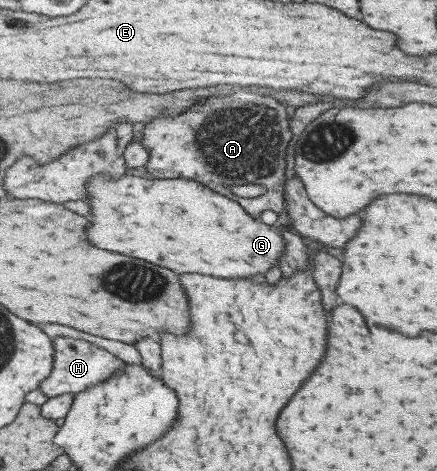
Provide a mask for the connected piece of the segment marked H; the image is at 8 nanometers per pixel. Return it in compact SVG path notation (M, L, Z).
M57 337L55 343L55 363L51 375L43 381L40 386L41 392L51 399L65 395L66 393L83 393L85 389L95 387L111 377L115 377L125 365L119 356L111 353L111 350L97 347L95 343L90 343L82 339L73 339L73 337Z

